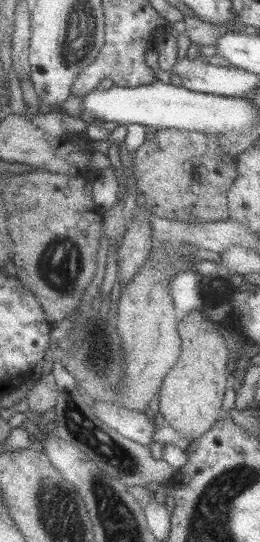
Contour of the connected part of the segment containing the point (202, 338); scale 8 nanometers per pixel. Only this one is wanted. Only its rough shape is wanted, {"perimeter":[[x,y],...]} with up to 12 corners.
{"perimeter":[[193,311],[158,390],[158,420],[195,440],[231,379],[222,325]]}

